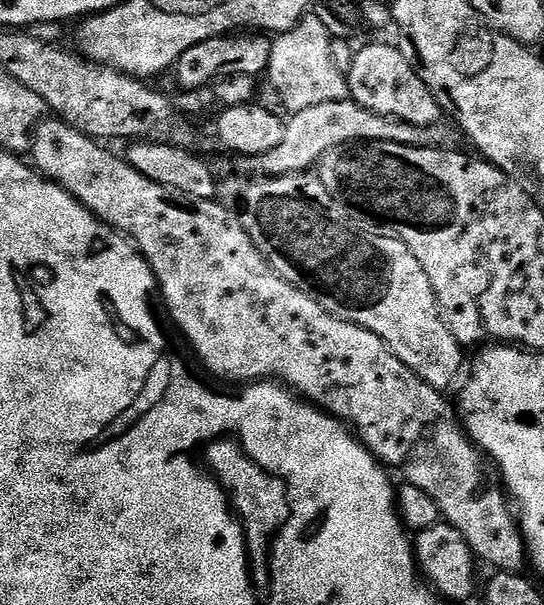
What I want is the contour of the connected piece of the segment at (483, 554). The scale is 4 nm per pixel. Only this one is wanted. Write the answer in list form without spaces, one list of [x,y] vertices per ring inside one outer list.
[[[45,117],[33,128],[28,154],[33,155],[31,163],[36,170],[52,179],[54,183],[59,184],[67,193],[71,193],[71,197],[78,199],[96,219],[103,220],[106,225],[114,227],[118,233],[128,237],[133,246],[141,252],[142,257],[147,261],[147,265],[153,270],[153,278],[159,288],[160,302],[161,299],[165,302],[172,326],[183,336],[184,342],[191,348],[196,362],[214,380],[224,381],[229,385],[248,385],[258,381],[276,381],[288,387],[300,398],[312,403],[313,406],[320,407],[328,415],[334,415],[342,423],[352,428],[361,444],[376,457],[378,463],[392,469],[394,472],[397,470],[402,475],[400,478],[404,482],[416,485],[418,489],[423,489],[423,493],[427,493],[427,497],[431,497],[431,501],[435,501],[435,505],[439,505],[442,520],[451,524],[455,529],[459,529],[459,533],[463,533],[467,545],[482,564],[484,564],[483,562],[490,563],[493,569],[497,571],[524,572],[526,570],[524,567],[527,567],[527,548],[525,537],[521,533],[518,516],[515,514],[514,504],[503,486],[503,480],[496,466],[487,461],[481,448],[476,447],[473,440],[466,435],[462,420],[459,418],[454,404],[452,402],[448,403],[442,392],[431,389],[431,385],[427,385],[427,381],[423,381],[418,375],[411,373],[411,369],[407,369],[407,365],[403,365],[403,361],[399,361],[399,357],[395,357],[395,353],[391,353],[391,349],[387,349],[387,345],[382,339],[375,337],[375,333],[371,333],[351,321],[343,321],[339,317],[327,313],[327,309],[323,309],[323,305],[319,305],[311,297],[307,297],[307,293],[303,293],[303,289],[299,289],[285,280],[259,253],[255,241],[251,241],[251,237],[247,237],[237,212],[226,207],[224,202],[191,197],[187,193],[179,193],[179,189],[159,185],[159,181],[151,181],[151,177],[143,177],[143,173],[139,173],[139,169],[135,169],[129,164],[128,158],[121,156],[120,159],[115,152],[108,151],[105,147],[108,146],[102,145],[98,140],[87,137],[83,133],[79,133],[79,129],[67,125],[62,119]]]

